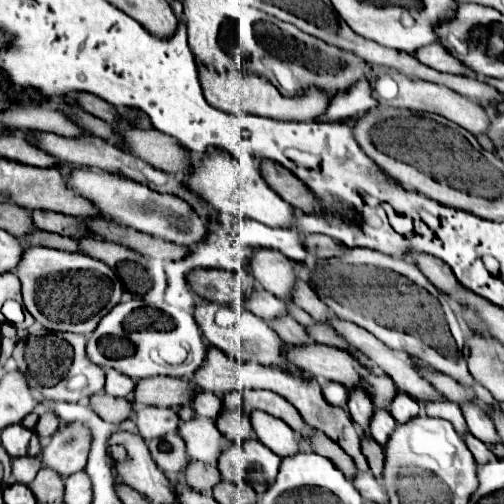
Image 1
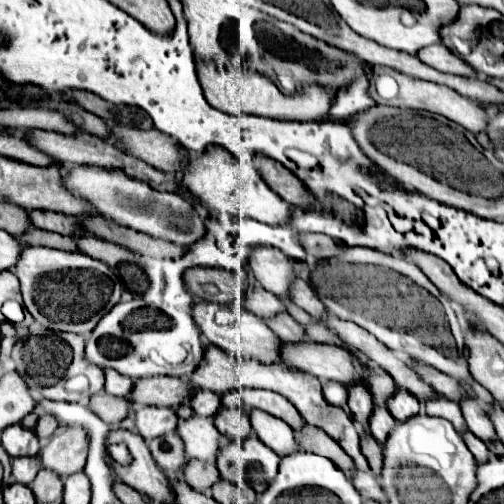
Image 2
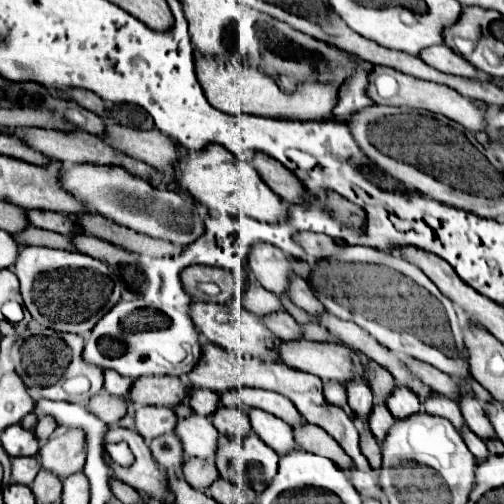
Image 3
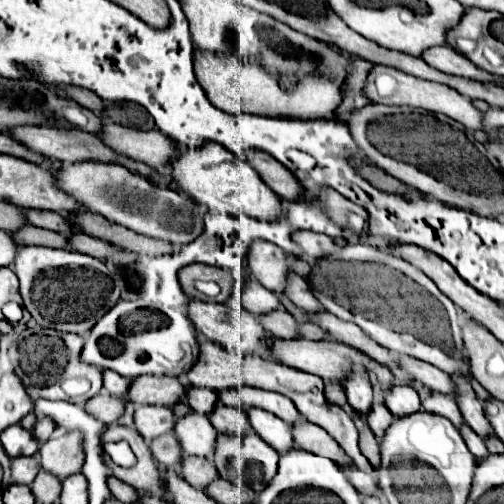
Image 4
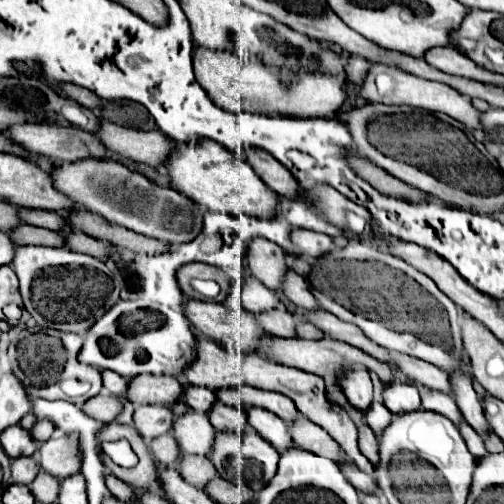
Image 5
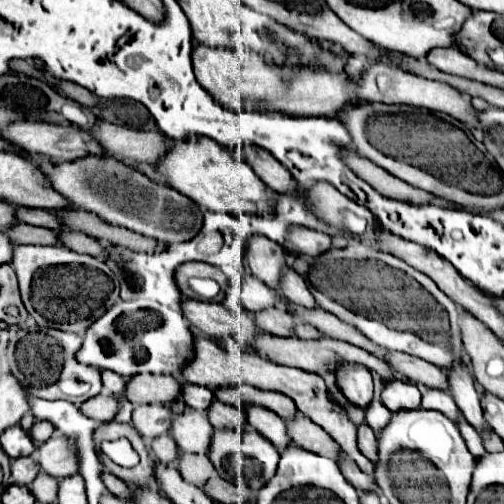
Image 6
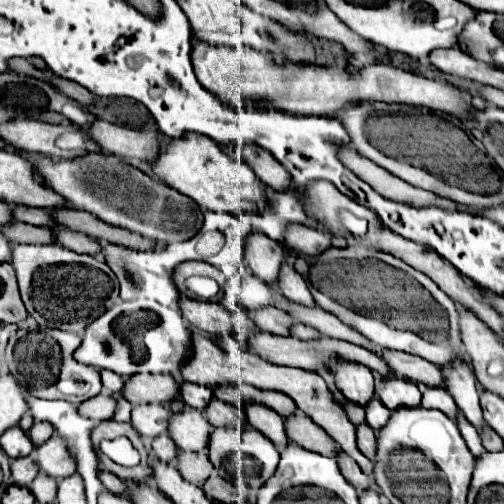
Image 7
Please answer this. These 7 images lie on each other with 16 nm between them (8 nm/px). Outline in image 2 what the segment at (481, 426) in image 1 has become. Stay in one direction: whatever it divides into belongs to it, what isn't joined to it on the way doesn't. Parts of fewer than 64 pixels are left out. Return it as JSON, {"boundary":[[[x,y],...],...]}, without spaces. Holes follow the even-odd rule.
{"boundary":[[[466,400],[460,404],[462,408],[462,414],[466,418],[466,424],[468,424],[468,430],[480,438],[484,444],[490,444],[490,442],[498,442],[500,438],[496,436],[496,430],[494,430],[494,424],[490,422],[490,418],[486,416],[486,412],[482,410],[482,406],[476,402],[476,400]]]}

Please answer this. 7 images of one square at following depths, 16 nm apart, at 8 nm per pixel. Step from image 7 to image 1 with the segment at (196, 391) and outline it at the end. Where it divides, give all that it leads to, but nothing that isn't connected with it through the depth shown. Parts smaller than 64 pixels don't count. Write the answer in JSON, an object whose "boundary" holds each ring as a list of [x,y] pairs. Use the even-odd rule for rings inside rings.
{"boundary":[[[198,392],[194,402],[192,402],[192,408],[196,410],[196,416],[204,416],[208,420],[216,420],[216,416],[222,412],[224,404],[212,392]]]}

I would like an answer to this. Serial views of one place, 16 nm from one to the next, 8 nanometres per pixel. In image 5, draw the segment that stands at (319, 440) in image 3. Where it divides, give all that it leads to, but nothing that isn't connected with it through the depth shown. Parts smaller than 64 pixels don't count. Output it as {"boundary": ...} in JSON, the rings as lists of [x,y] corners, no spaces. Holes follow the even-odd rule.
{"boundary":[[[300,416],[296,422],[290,424],[290,434],[294,444],[302,450],[314,452],[318,456],[326,456],[330,460],[336,460],[338,464],[348,460],[348,456],[344,456],[344,450],[336,444],[336,440],[332,440],[328,432],[324,432],[320,426],[312,424],[304,416]]]}

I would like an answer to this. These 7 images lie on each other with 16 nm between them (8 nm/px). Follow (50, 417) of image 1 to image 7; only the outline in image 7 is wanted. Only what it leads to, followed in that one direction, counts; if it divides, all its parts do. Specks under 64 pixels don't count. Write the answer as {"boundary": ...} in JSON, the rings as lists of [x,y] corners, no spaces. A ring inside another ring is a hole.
{"boundary":[[[36,422],[36,424],[30,428],[28,436],[30,436],[30,440],[32,440],[36,446],[40,446],[40,444],[44,444],[44,442],[52,436],[52,432],[54,432],[52,424],[48,424],[48,422]]]}

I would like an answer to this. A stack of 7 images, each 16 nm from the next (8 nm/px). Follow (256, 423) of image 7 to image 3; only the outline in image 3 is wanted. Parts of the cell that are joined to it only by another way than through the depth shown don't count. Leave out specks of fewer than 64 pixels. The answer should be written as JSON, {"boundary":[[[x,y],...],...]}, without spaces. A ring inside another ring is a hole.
{"boundary":[[[252,408],[248,418],[250,418],[250,424],[252,424],[252,430],[278,456],[284,456],[288,452],[298,450],[298,444],[296,444],[296,440],[292,436],[292,428],[284,420],[272,416],[272,414],[264,412],[264,410],[258,410],[258,408]]]}

